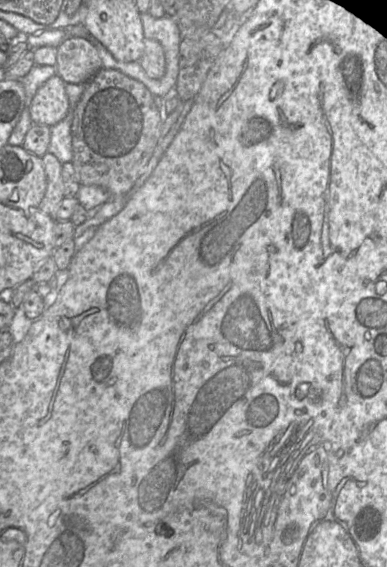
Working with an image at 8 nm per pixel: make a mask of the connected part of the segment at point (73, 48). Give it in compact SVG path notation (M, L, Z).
M68 37L57 47L56 74L65 83L85 84L100 69L96 47L81 37Z

